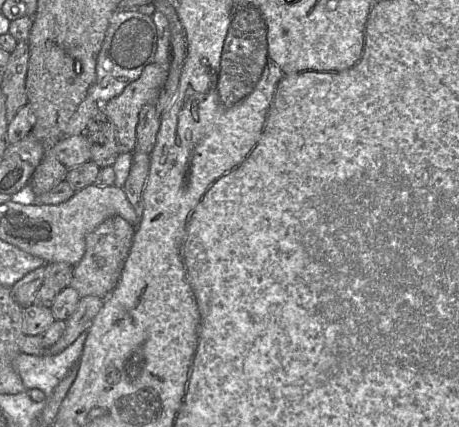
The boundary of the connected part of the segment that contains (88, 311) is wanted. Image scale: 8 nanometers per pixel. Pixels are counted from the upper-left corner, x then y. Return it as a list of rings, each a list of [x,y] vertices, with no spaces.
[[[86,296],[80,299],[76,311],[66,320],[66,328],[60,339],[45,353],[58,354],[70,346],[84,331],[88,331],[101,310],[104,299]]]

